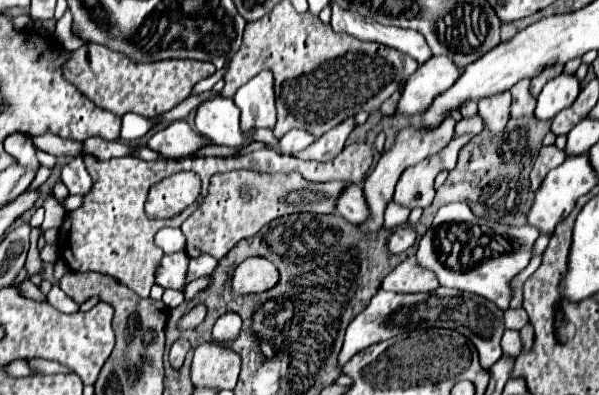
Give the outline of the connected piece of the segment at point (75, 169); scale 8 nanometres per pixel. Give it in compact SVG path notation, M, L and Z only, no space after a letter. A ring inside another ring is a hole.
M81 157L71 159L61 173L61 181L67 185L69 193L73 195L85 195L91 189L91 177L83 165Z

